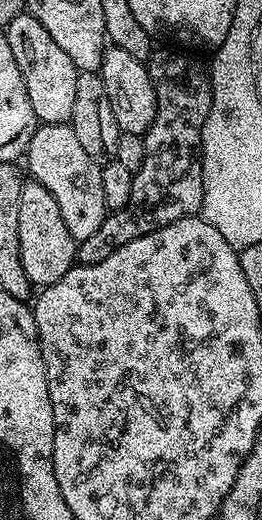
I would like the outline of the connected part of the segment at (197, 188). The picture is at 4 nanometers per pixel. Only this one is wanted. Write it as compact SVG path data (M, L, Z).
M151 49L146 62L146 71L156 92L156 116L148 128L142 143L144 144L144 164L134 171L132 180L132 196L128 196L128 204L124 208L107 213L105 220L92 232L92 236L81 239L76 246L76 258L81 265L100 264L100 260L108 260L124 244L136 240L140 236L148 236L148 232L156 232L168 224L181 218L197 215L202 209L204 200L204 176L202 175L202 129L208 120L208 112L212 108L212 84L207 67L202 66L194 58L189 58L181 49Z

